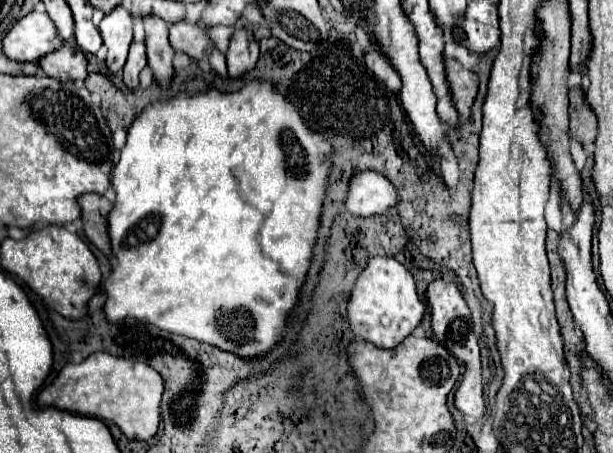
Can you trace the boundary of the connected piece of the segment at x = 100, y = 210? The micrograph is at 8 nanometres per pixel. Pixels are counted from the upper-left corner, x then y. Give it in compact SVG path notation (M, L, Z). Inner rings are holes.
M96 193L82 195L78 203L82 207L82 223L88 241L94 243L106 257L112 257L110 235L108 235L108 213L112 211L112 203Z

